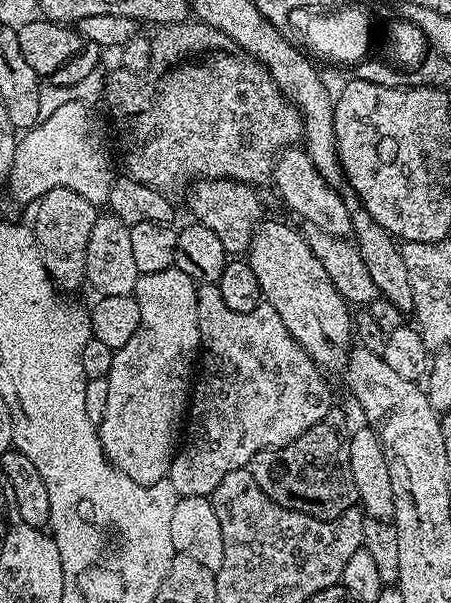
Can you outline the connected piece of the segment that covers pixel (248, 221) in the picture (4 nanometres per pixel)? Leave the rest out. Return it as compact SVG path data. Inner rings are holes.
M193 179L186 189L191 219L218 234L225 253L244 254L252 244L252 236L262 223L265 215L260 205L260 196L255 187L242 181Z

